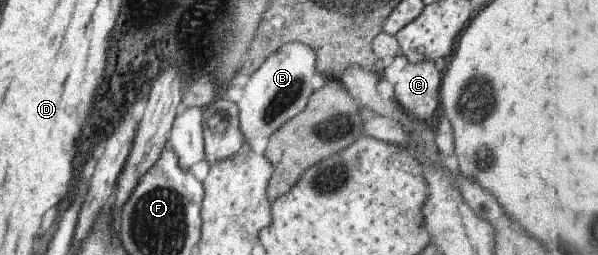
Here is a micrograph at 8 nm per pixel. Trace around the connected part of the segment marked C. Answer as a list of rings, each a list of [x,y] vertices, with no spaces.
[[[397,54],[391,59],[388,66],[383,67],[383,78],[393,85],[394,101],[407,114],[423,121],[439,107],[439,89],[442,72],[435,68],[433,61],[410,63],[403,56]]]

